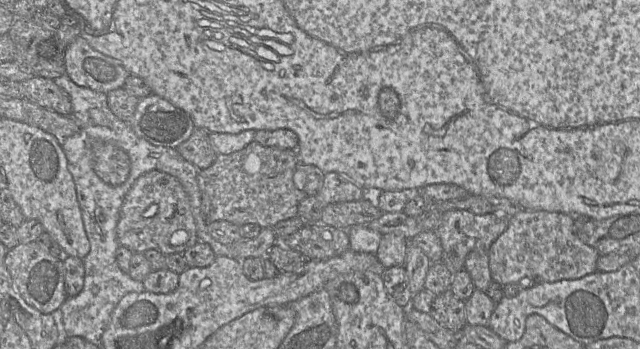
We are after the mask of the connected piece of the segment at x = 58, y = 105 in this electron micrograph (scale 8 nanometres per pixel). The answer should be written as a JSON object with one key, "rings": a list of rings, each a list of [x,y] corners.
{"rings":[[[33,76],[21,82],[23,98],[62,115],[72,115],[69,95],[53,79]]]}

